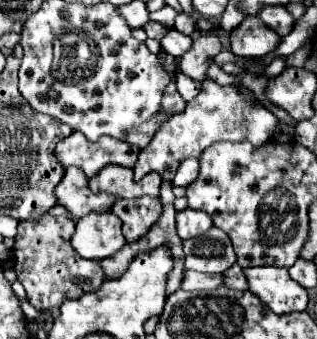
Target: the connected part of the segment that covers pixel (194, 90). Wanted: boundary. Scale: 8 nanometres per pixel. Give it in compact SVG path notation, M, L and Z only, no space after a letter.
M179 72L177 73L176 86L183 99L188 102L197 96L201 88L201 83Z

